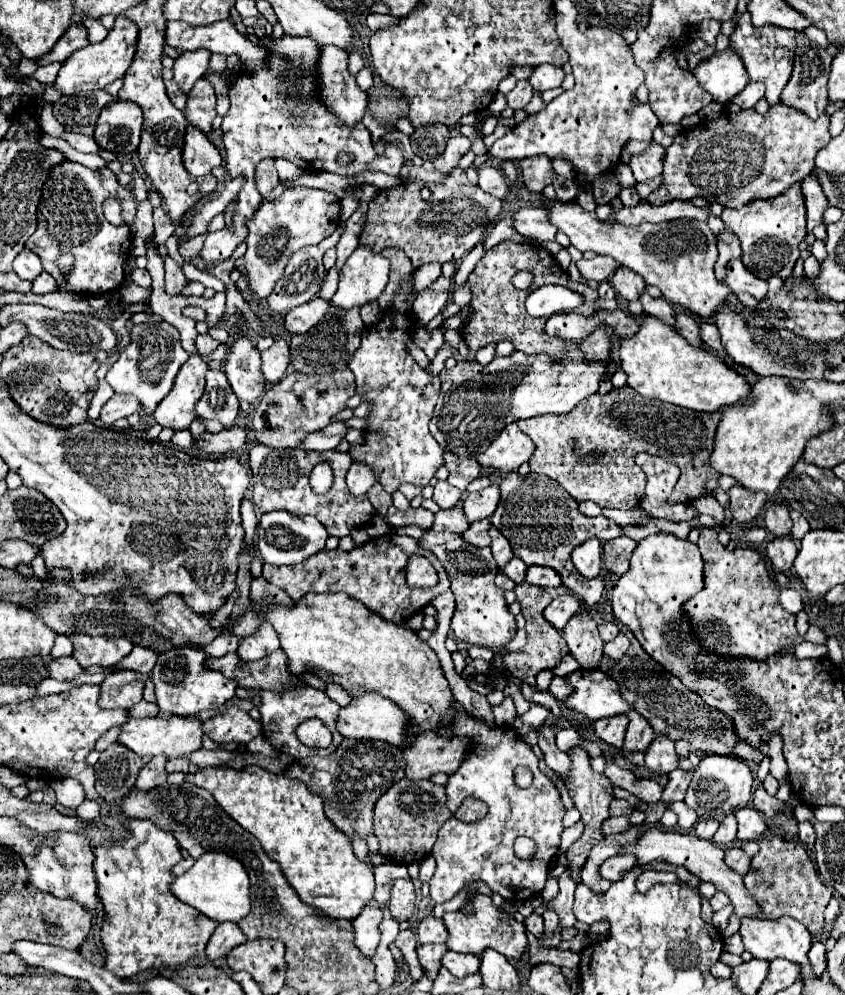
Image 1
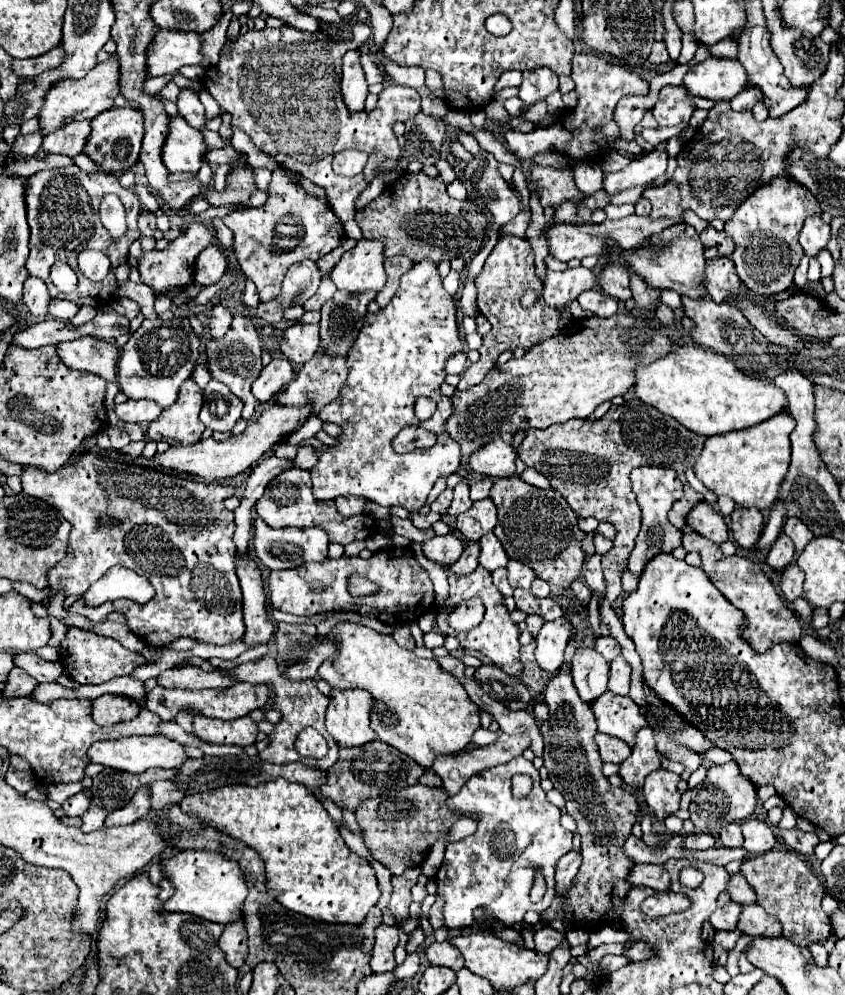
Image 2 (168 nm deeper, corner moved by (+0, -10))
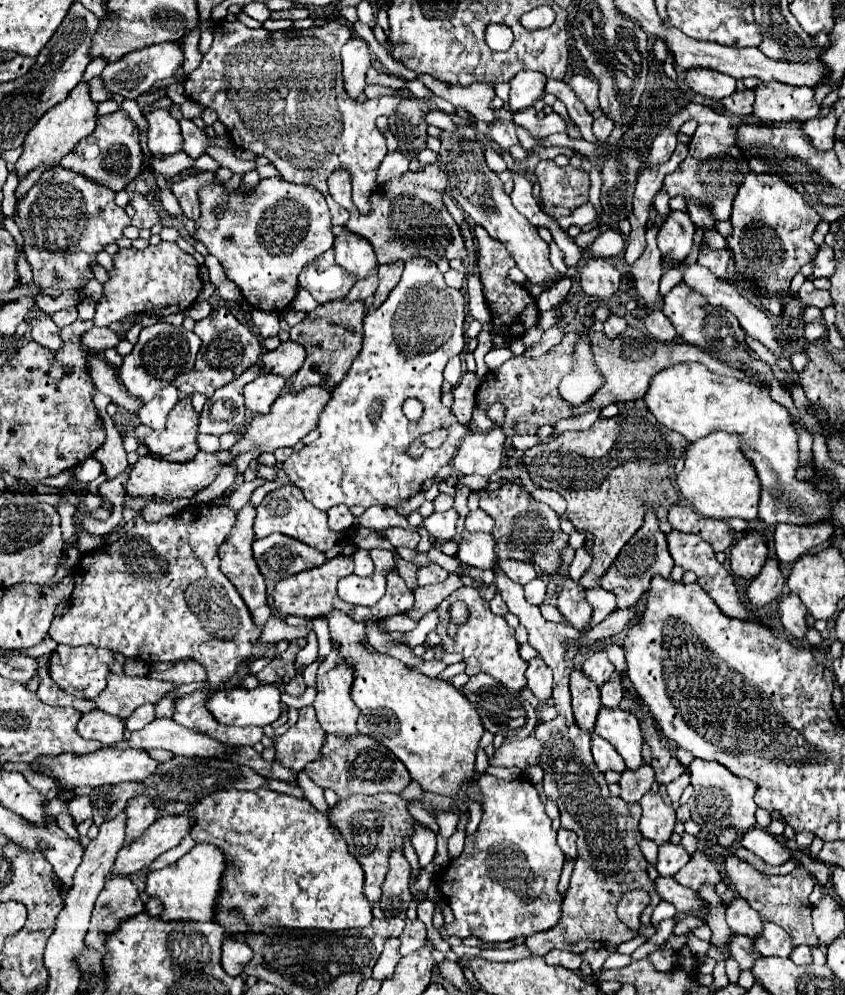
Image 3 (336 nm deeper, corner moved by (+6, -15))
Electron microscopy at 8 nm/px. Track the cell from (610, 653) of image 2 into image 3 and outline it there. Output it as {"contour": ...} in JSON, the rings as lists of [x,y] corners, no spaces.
{"contour":[[[596,651],[596,653],[592,653],[592,655],[586,657],[586,661],[582,665],[582,671],[586,673],[586,677],[590,677],[600,687],[600,685],[604,685],[612,677],[614,665],[606,657],[606,653]]]}

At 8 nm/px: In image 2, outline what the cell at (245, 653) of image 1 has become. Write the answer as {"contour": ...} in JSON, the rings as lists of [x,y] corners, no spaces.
{"contour":[[[236,554],[236,574],[244,594],[244,644],[256,648],[274,636],[274,620],[268,612],[268,598],[262,582],[262,572],[252,554]]]}

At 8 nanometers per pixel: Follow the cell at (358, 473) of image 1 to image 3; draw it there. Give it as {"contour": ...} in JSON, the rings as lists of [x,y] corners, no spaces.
{"contour":[[[336,505],[336,507],[330,507],[328,511],[328,525],[332,531],[344,531],[344,529],[350,529],[354,525],[354,515],[350,513],[350,509],[346,505]]]}

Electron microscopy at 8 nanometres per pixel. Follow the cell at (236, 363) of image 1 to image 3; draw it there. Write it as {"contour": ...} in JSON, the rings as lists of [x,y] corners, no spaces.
{"contour":[[[218,307],[206,319],[200,319],[194,327],[194,333],[202,339],[202,347],[198,351],[196,365],[186,375],[180,375],[178,379],[174,379],[174,385],[178,387],[178,391],[186,397],[190,397],[194,393],[202,393],[202,395],[210,397],[214,393],[214,389],[224,387],[226,383],[230,383],[230,379],[236,379],[238,375],[242,375],[242,371],[250,369],[260,359],[262,347],[260,347],[258,337],[252,331],[248,331],[224,307]]]}

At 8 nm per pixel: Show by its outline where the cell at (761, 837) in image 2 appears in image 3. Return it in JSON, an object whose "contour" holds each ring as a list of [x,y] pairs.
{"contour":[[[752,827],[750,831],[744,831],[740,835],[738,845],[752,851],[770,865],[780,865],[786,859],[790,859],[790,851],[778,839],[774,839],[766,829],[760,827]]]}

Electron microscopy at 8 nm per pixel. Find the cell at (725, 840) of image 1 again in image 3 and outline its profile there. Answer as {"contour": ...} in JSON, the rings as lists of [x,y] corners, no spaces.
{"contour":[[[724,829],[724,831],[718,835],[718,843],[720,843],[722,847],[726,847],[726,849],[734,847],[736,841],[738,841],[738,833],[736,833],[734,829]]]}

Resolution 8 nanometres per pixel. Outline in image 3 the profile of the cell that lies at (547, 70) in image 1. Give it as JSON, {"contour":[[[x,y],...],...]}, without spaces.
{"contour":[[[522,71],[510,81],[510,87],[510,111],[522,111],[544,95],[546,77],[538,71]]]}

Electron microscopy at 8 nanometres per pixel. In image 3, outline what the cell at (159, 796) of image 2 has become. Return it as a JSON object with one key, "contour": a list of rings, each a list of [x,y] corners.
{"contour":[[[136,795],[134,799],[130,799],[130,803],[126,805],[126,813],[128,813],[126,843],[142,835],[158,819],[158,809],[154,807],[154,803],[150,803],[150,799],[146,799],[146,795]]]}

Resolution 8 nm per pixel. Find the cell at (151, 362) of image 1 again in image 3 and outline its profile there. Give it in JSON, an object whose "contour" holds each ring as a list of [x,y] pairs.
{"contour":[[[158,321],[140,331],[138,343],[134,345],[132,353],[128,353],[122,359],[122,365],[118,369],[120,381],[134,397],[138,397],[146,403],[146,401],[154,399],[154,395],[162,387],[170,385],[170,379],[176,379],[178,375],[182,375],[194,367],[198,349],[200,349],[200,339],[198,339],[198,335],[194,335],[194,331],[188,331],[184,327],[174,327],[166,321]]]}

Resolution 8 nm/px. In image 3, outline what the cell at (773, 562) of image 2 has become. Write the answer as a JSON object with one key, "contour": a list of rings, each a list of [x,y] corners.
{"contour":[[[768,557],[762,571],[752,579],[748,587],[748,597],[754,605],[766,605],[780,597],[784,591],[784,577],[778,569],[778,561],[774,557]]]}

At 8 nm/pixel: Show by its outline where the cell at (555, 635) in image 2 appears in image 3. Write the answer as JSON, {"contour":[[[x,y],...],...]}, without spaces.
{"contour":[[[540,655],[528,661],[526,679],[528,679],[528,689],[538,697],[540,703],[546,703],[552,695],[552,675],[550,667],[546,667],[546,661]]]}

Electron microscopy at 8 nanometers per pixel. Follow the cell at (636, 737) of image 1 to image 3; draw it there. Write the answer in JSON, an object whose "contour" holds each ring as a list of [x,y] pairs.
{"contour":[[[644,763],[642,767],[630,771],[622,771],[622,779],[620,779],[620,797],[628,803],[638,803],[642,799],[642,795],[652,787],[654,783],[654,769]]]}

